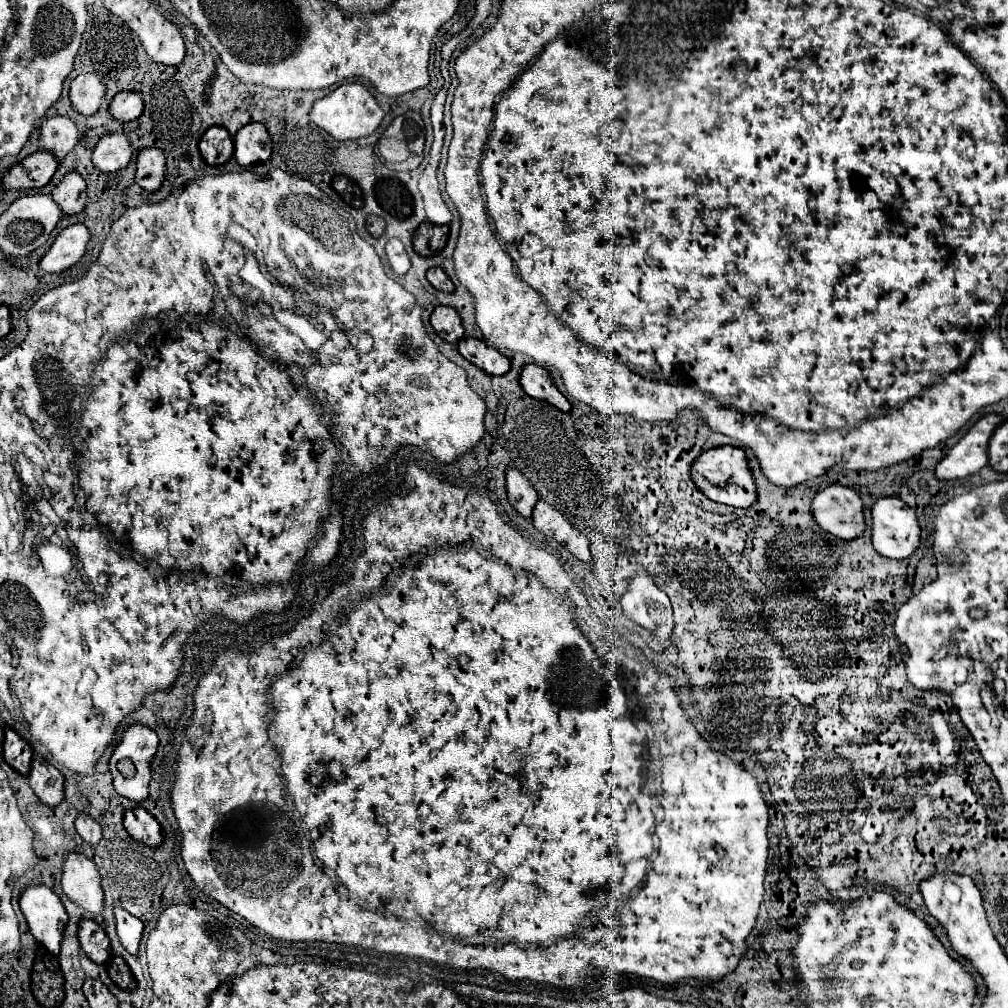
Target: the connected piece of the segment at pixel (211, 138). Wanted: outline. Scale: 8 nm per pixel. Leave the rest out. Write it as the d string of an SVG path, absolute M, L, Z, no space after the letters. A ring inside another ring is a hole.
M213 126L203 134L199 150L209 166L223 166L233 156L233 140L225 128Z

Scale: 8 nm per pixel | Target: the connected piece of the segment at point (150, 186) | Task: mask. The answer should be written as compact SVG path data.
M143 148L137 152L137 172L135 172L135 182L149 190L155 192L161 188L165 176L165 156L161 148Z

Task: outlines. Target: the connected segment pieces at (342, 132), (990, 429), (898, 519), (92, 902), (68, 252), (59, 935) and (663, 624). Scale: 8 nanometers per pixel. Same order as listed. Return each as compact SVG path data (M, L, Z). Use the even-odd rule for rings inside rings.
M353 82L353 84L339 86L329 96L317 100L309 112L309 120L321 130L325 130L327 134L331 134L335 140L343 142L343 140L355 140L373 134L383 120L383 110L379 108L377 100L371 96L367 88Z
M987 414L983 416L951 450L949 454L937 464L937 478L939 480L957 480L969 474L979 472L987 466L987 446L989 438L993 436L995 428L1003 424L1007 418L1003 414Z
M879 498L871 510L873 546L881 556L903 560L921 544L921 528L915 512L899 498Z
M71 852L65 858L61 888L69 900L89 910L91 914L103 912L103 890L101 876L95 864L79 852Z
M83 224L67 226L59 232L47 254L41 258L39 268L43 272L63 272L71 268L83 254L89 242L89 230Z
M33 884L21 894L19 906L35 940L57 956L69 920L59 896L47 886Z
M637 574L631 580L627 594L621 598L623 614L637 626L649 630L659 642L669 640L673 632L671 602L663 590L659 590L649 574Z

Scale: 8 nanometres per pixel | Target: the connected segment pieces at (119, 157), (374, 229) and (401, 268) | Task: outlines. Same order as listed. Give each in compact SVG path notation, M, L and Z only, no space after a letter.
M107 134L97 142L91 160L99 172L117 172L131 160L131 144L123 134Z
M367 216L367 230L371 236L381 236L385 230L385 222L379 216Z
M391 238L387 242L387 258L389 258L389 264L391 264L391 270L395 274L407 274L407 270L411 268L411 262L409 262L409 256L405 252L405 246L401 240L397 238Z

